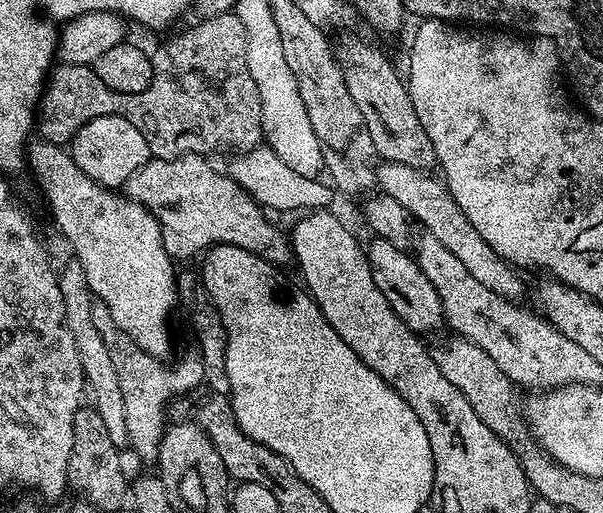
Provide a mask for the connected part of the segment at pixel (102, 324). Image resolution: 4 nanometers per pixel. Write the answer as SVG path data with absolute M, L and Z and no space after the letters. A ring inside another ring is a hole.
M94 298L91 314L92 323L99 329L99 334L103 337L104 344L107 345L108 356L115 365L116 376L119 377L119 386L123 393L123 411L126 413L128 446L133 447L134 453L139 458L156 460L161 448L158 441L165 436L167 426L165 406L176 395L184 397L205 383L205 370L201 356L196 350L190 349L178 363L173 363L168 367L168 362L159 360L153 355L148 355L143 349L139 349L139 345L135 345L135 341L131 341L127 333L117 328L107 305L103 305L101 299Z

